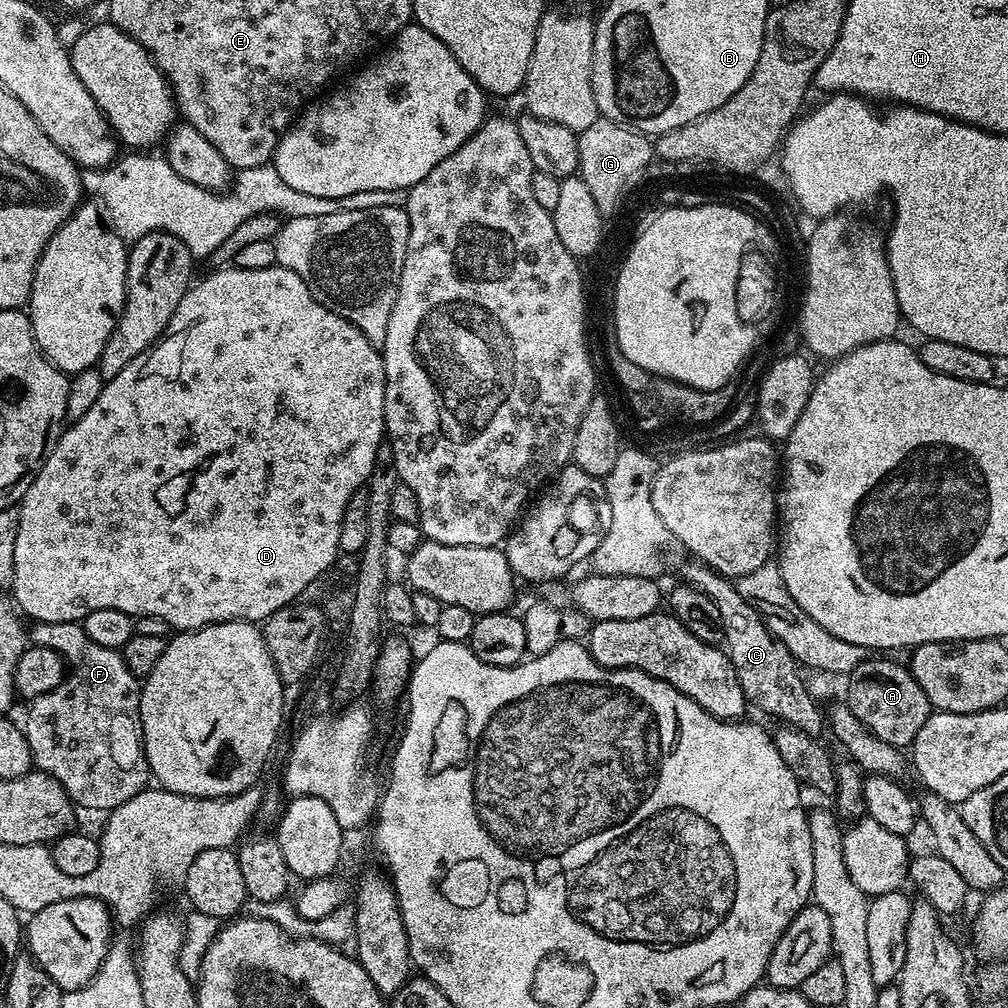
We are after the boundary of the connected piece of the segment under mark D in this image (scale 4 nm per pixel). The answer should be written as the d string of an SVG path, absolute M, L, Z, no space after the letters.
M225 266L209 271L205 280L197 279L189 287L188 293L178 302L178 310L170 318L163 336L148 348L122 374L118 374L112 380L107 381L98 394L94 406L82 414L82 418L71 421L56 439L54 450L46 458L42 470L30 482L23 500L18 507L20 509L20 521L18 522L18 539L14 545L14 582L10 589L10 595L19 611L32 622L80 622L86 614L94 610L122 610L128 616L139 618L139 616L153 616L156 620L165 620L172 630L195 630L206 624L221 624L227 620L246 620L249 622L263 622L270 614L282 610L286 605L300 600L302 590L306 585L314 582L318 574L322 574L336 561L341 550L338 546L338 530L342 526L342 513L346 511L346 502L350 502L350 494L354 490L365 487L372 477L372 471L376 465L376 455L381 444L385 443L386 433L384 431L384 399L386 398L386 374L384 373L384 358L381 349L371 344L346 318L334 314L334 310L326 310L310 294L306 282L294 274L294 270L286 270L279 266L273 266L266 270L246 270L235 266Z

